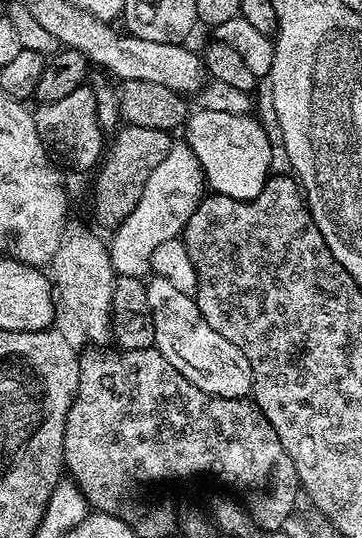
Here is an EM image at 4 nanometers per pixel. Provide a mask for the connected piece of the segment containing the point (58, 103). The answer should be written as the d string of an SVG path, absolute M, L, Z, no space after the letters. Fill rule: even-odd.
M81 85L69 92L69 96L42 103L38 107L39 110L34 111L37 132L43 145L56 159L59 157L61 161L68 162L75 170L90 171L100 161L105 146L105 142L102 142L105 132L97 120L95 93L89 86Z

